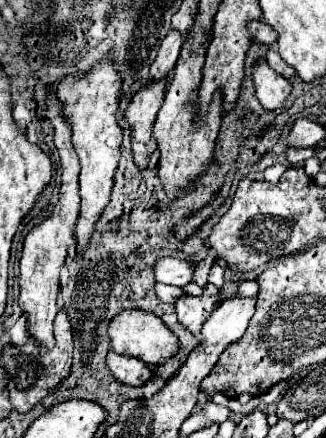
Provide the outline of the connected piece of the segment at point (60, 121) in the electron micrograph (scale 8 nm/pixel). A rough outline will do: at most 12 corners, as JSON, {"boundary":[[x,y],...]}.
{"boundary":[[61,102],[47,118],[61,156],[59,202],[21,256],[27,332],[53,348],[59,270],[79,216],[79,162]]}

